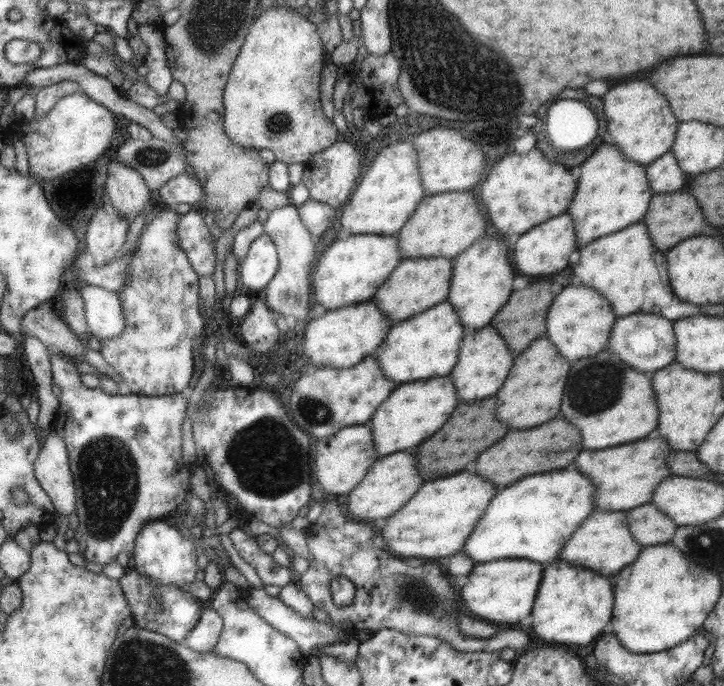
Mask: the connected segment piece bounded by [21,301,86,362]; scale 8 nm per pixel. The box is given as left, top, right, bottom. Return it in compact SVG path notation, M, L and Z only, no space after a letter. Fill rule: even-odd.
M41 303L37 308L22 315L21 336L38 338L48 350L54 349L66 358L81 360L86 349L84 340L78 340L76 334L66 325L66 321L53 312L53 304Z

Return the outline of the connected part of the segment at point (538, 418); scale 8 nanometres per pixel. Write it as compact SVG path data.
M546 334L533 340L530 346L517 354L504 386L498 392L496 416L510 428L534 428L560 416L564 386L568 380L570 364L562 360L556 344Z

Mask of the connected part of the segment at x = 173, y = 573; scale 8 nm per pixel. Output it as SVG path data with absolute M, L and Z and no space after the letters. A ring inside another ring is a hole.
M150 521L142 527L134 544L134 566L138 575L150 577L154 585L176 585L186 588L196 580L199 564L193 539L185 538L180 529L165 521Z

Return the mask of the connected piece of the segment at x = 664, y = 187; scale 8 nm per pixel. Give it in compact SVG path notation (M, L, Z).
M667 152L646 165L646 176L654 193L664 194L680 191L687 185L687 174L680 168L676 156Z

